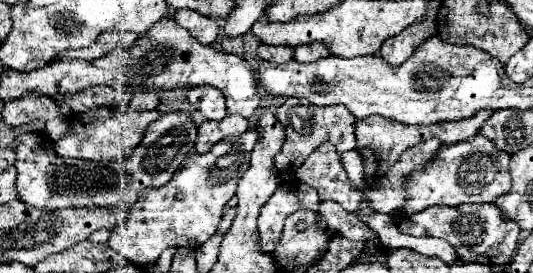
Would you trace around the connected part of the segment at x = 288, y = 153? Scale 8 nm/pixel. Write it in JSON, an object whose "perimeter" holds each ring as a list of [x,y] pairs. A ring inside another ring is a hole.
{"perimeter":[[[286,99],[286,103],[276,109],[276,117],[286,129],[284,147],[274,157],[274,165],[278,171],[296,171],[296,167],[300,167],[300,163],[304,163],[304,159],[308,159],[308,155],[326,141],[336,145],[340,153],[356,149],[356,137],[354,137],[356,117],[344,105],[316,107],[304,99]]]}

